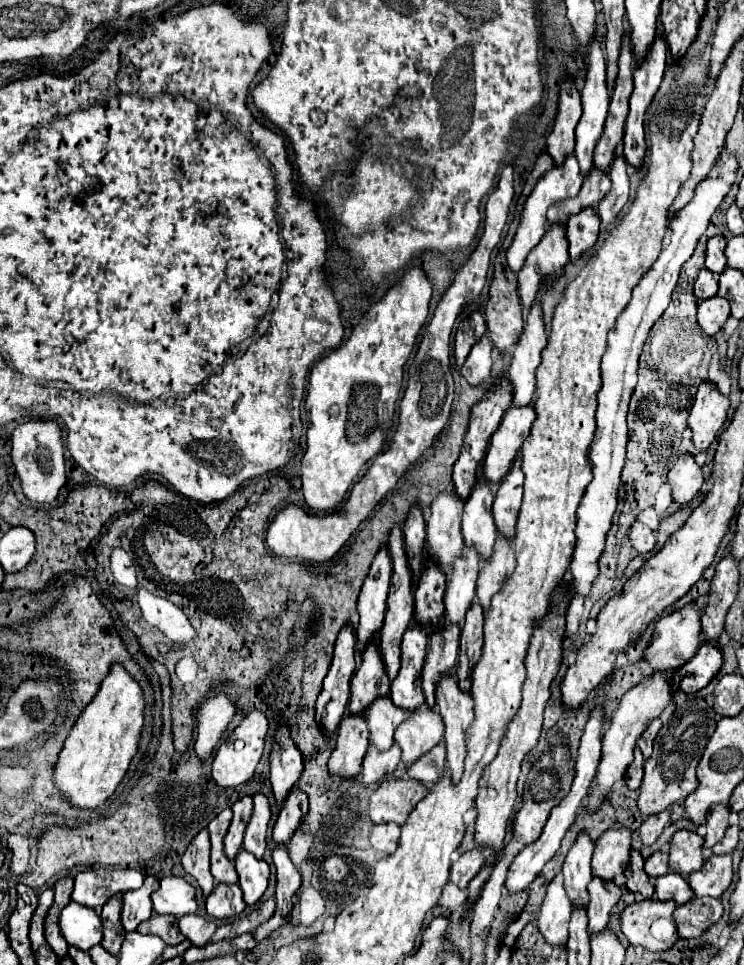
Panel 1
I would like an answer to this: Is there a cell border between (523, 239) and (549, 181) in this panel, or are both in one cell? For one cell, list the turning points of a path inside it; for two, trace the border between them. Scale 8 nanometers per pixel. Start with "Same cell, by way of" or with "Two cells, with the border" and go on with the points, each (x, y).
Same cell, by way of (540, 196)

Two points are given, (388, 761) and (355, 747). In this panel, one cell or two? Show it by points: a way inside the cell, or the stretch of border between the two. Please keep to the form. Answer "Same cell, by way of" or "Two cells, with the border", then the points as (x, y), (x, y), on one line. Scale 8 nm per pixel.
Two cells, with the border (358, 776), (360, 775), (362, 760), (364, 759), (369, 743)

